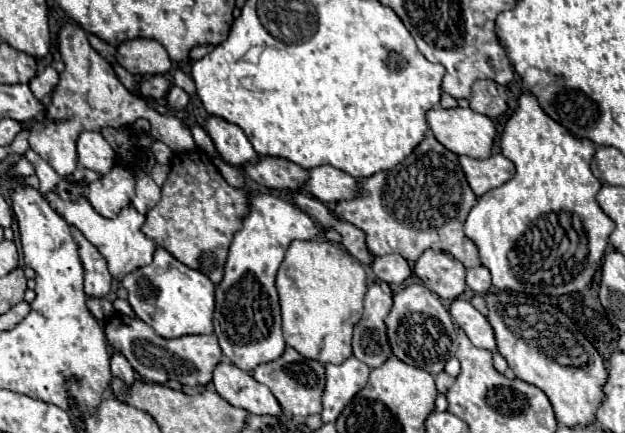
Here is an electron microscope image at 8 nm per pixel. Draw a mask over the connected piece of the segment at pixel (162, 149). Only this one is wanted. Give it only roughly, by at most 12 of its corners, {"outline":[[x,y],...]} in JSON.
{"outline":[[154,141],[156,163],[170,165],[174,151],[162,141]]}

